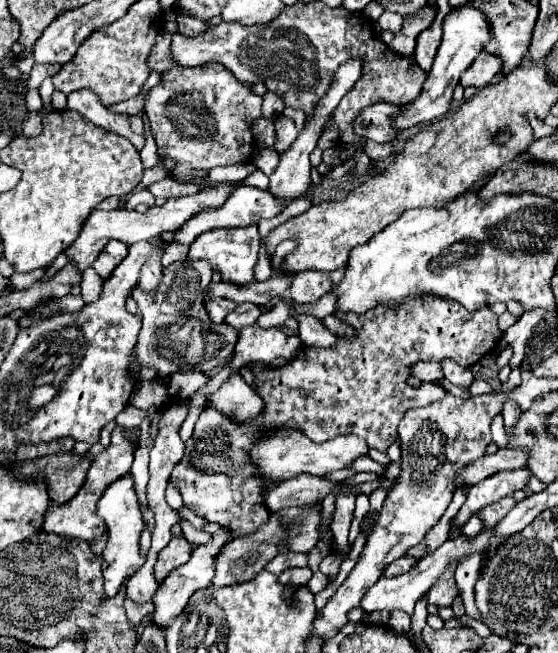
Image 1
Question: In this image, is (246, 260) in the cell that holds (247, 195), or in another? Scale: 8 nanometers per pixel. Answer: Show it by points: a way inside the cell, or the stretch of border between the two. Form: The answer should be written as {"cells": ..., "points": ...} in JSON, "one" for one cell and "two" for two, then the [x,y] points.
{"cells":"two","points":[[190,245],[194,243],[194,240],[199,235],[202,235],[202,232],[207,232],[214,228],[237,228],[256,225]]}

